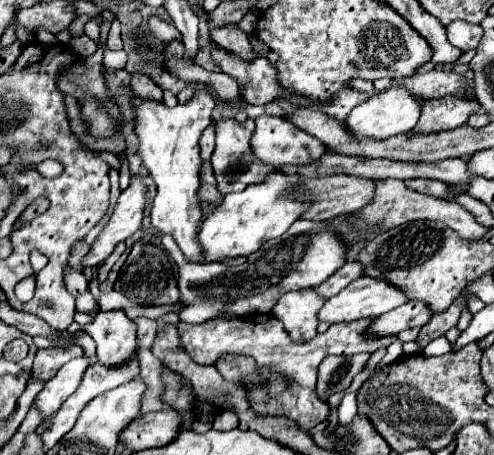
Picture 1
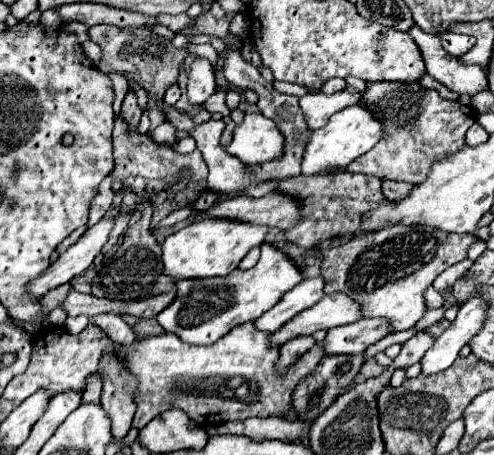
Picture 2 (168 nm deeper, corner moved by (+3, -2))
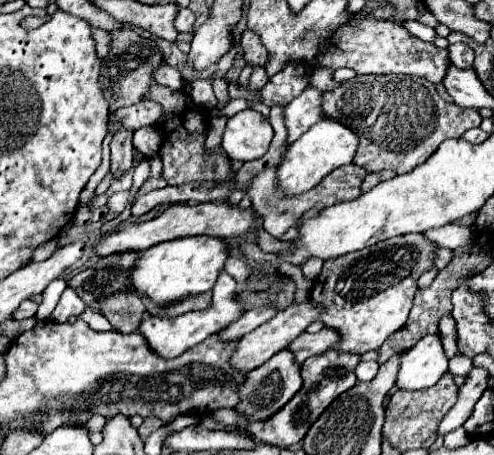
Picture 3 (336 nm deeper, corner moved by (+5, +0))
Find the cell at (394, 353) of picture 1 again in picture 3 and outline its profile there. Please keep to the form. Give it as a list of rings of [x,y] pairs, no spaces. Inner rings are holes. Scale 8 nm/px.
[[[361,361],[355,368],[355,374],[359,382],[368,382],[376,376],[379,369],[377,361]]]

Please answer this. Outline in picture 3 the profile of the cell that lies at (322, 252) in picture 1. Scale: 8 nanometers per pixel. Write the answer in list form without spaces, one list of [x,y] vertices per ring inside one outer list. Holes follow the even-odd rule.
[[[222,270],[222,274],[218,276],[218,280],[216,280],[216,284],[212,288],[212,302],[210,302],[208,308],[186,312],[186,314],[180,314],[180,316],[174,316],[174,318],[166,318],[166,316],[144,318],[142,326],[140,326],[140,332],[146,336],[146,340],[150,342],[150,346],[154,346],[154,350],[158,350],[160,356],[164,356],[164,358],[176,358],[184,350],[188,350],[188,348],[204,342],[212,334],[224,330],[226,326],[230,326],[244,312],[246,312],[244,310],[244,302],[236,294],[236,280]]]

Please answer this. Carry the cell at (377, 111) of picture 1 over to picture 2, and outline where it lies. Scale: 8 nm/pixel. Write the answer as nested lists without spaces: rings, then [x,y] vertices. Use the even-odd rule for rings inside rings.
[[[354,104],[354,106],[348,106],[340,112],[336,112],[326,122],[326,126],[322,126],[310,134],[310,140],[308,140],[308,144],[304,148],[304,156],[302,156],[302,174],[314,176],[320,172],[332,172],[336,168],[346,168],[352,160],[366,154],[382,138],[380,130],[382,130],[380,122],[372,116],[372,112],[368,112],[360,104]]]

